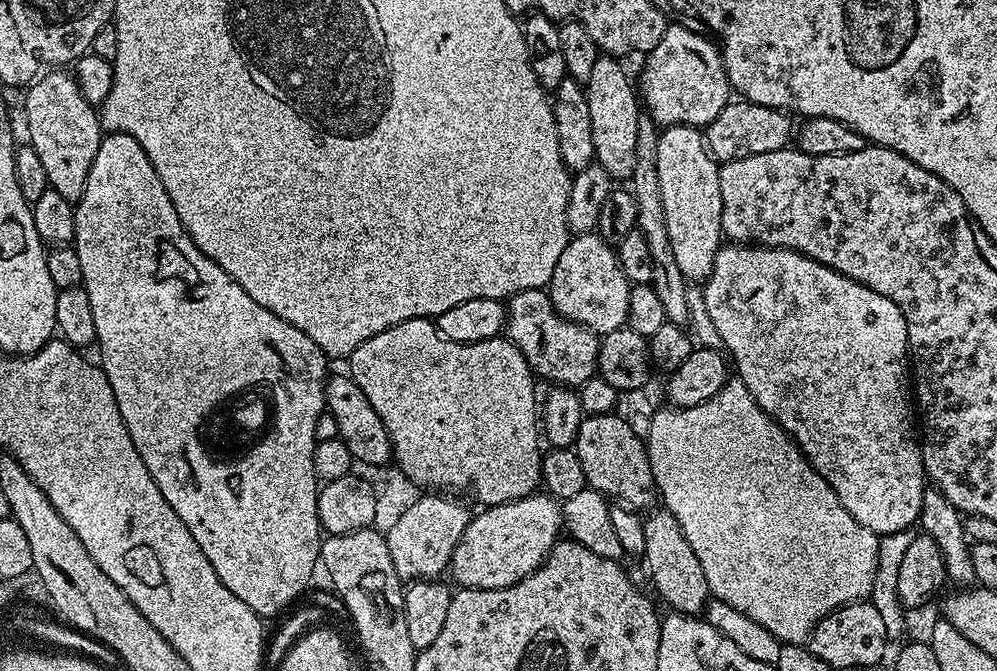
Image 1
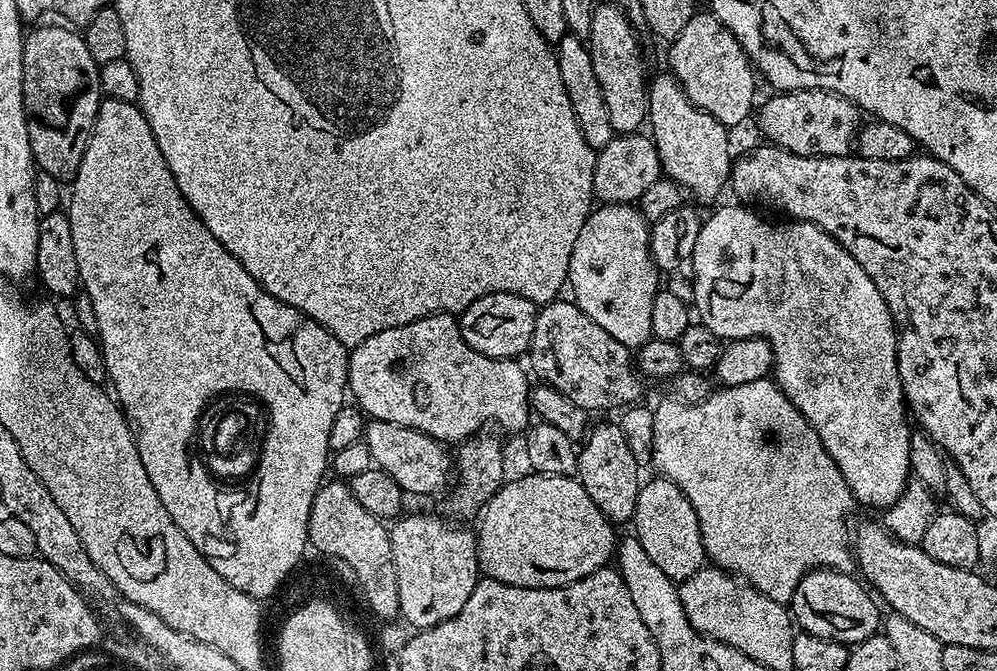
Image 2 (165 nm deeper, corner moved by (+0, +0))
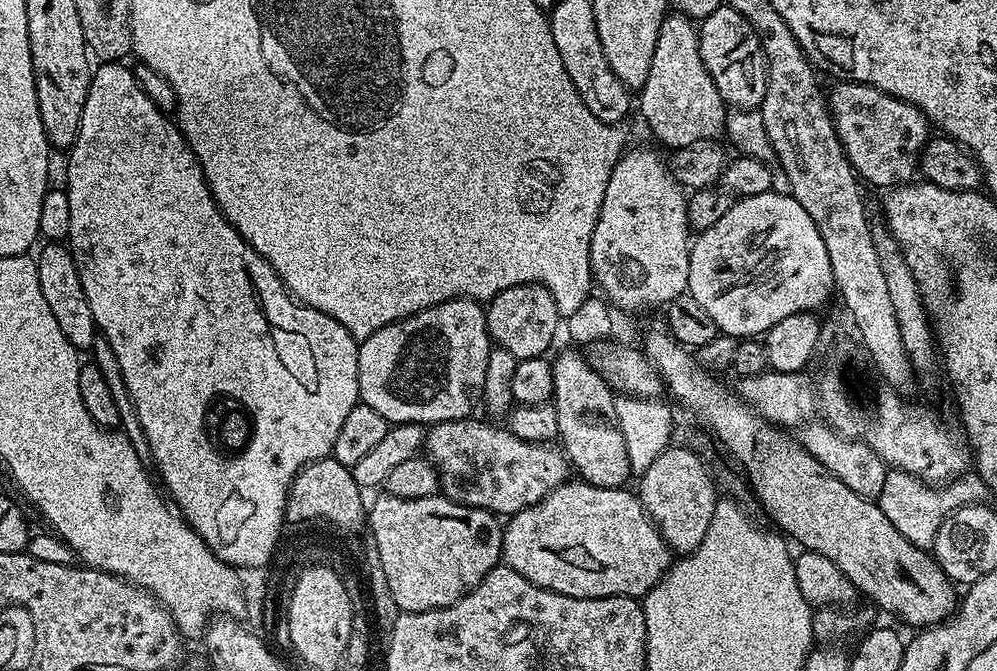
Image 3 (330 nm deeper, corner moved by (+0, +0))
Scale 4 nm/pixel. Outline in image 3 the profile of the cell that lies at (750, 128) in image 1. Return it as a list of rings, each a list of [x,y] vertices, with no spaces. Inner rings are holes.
[[[850,79],[843,83],[827,97],[828,110],[857,177],[865,185],[873,184],[883,190],[909,183],[917,175],[920,153],[928,145],[930,121],[910,102],[899,100],[874,86]]]

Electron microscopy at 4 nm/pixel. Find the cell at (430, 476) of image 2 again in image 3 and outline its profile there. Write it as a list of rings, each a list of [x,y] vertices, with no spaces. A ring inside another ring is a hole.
[[[476,419],[447,420],[431,425],[424,437],[423,451],[427,459],[435,464],[436,472],[440,475],[440,492],[449,500],[471,508],[485,508],[488,512],[495,512],[500,518],[511,518],[514,513],[521,512],[546,498],[546,494],[550,494],[558,486],[569,483],[570,461],[555,443],[522,442],[522,438],[509,432],[507,427],[495,428],[494,425],[487,424],[492,423],[487,419]]]

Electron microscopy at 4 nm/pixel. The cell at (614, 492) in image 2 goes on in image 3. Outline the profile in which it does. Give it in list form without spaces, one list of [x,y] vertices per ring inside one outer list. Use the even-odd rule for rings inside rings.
[[[564,352],[550,364],[552,373],[552,409],[558,414],[558,444],[566,453],[575,475],[586,484],[602,486],[603,488],[623,488],[633,479],[631,464],[627,458],[626,442],[618,426],[618,414],[615,413],[617,393],[603,380],[591,363],[584,360],[576,352]]]

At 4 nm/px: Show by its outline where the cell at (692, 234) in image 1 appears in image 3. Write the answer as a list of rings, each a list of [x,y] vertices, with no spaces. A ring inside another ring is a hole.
[[[665,15],[662,30],[658,30],[650,74],[646,74],[646,82],[638,90],[638,112],[640,108],[653,134],[669,150],[691,148],[703,140],[717,139],[725,131],[726,105],[722,94],[718,94],[718,86],[714,86],[714,78],[702,66],[699,37],[697,25],[689,16]]]

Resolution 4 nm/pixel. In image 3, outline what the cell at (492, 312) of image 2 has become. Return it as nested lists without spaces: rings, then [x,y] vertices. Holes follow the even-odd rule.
[[[519,284],[502,290],[487,301],[484,317],[488,323],[488,335],[493,345],[510,349],[515,354],[517,361],[544,356],[547,348],[552,344],[552,339],[556,336],[556,331],[560,332],[562,328],[562,317],[558,306],[554,302],[550,290],[546,290],[546,286],[541,284]]]

